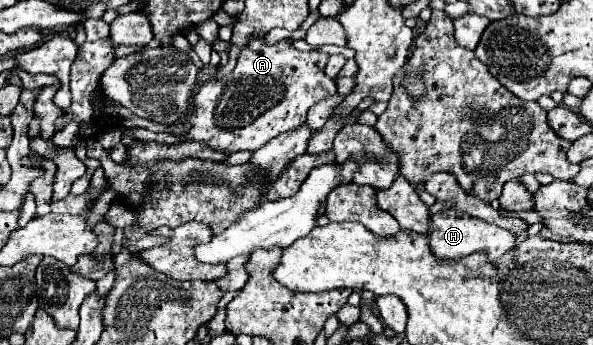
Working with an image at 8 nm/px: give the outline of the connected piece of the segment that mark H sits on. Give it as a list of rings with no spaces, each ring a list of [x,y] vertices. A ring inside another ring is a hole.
[[[444,212],[431,215],[429,223],[429,241],[431,241],[431,249],[437,257],[441,259],[455,259],[455,257],[465,257],[477,251],[487,251],[491,261],[497,261],[497,257],[501,257],[505,251],[515,247],[517,237],[507,231],[501,229],[497,225],[491,225],[487,221],[481,221],[477,217],[467,214],[454,214],[448,216]],[[437,215],[441,215],[440,217]]]

